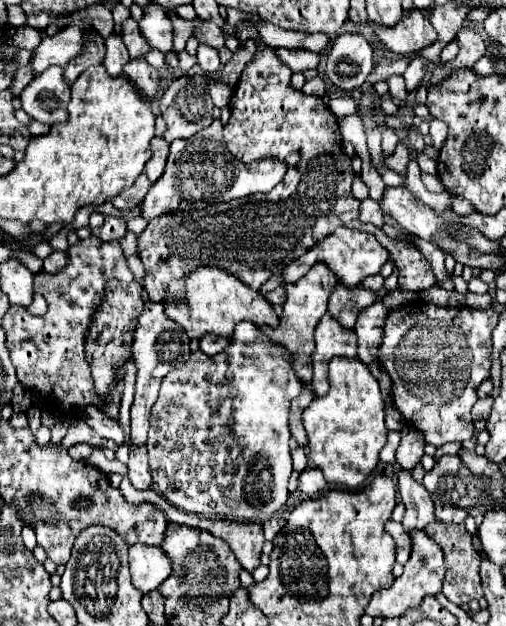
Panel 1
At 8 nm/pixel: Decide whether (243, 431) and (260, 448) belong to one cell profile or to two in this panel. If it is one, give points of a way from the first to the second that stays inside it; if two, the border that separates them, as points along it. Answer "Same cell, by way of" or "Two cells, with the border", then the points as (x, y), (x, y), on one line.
Same cell, by way of (252, 443)

